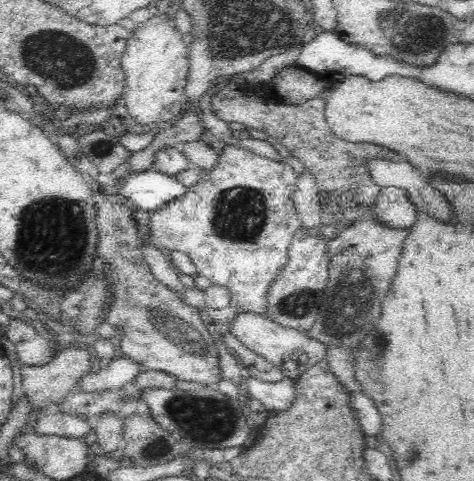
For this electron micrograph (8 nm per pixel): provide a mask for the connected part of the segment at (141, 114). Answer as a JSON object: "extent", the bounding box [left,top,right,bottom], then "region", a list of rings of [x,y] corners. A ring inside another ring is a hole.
{"extent":[122,17,189,126],"region":[[[162,17],[147,19],[126,41],[122,55],[125,75],[125,101],[128,113],[138,125],[156,126],[174,120],[180,115],[185,102],[185,88],[189,74],[189,48],[182,42],[182,34]]]}

